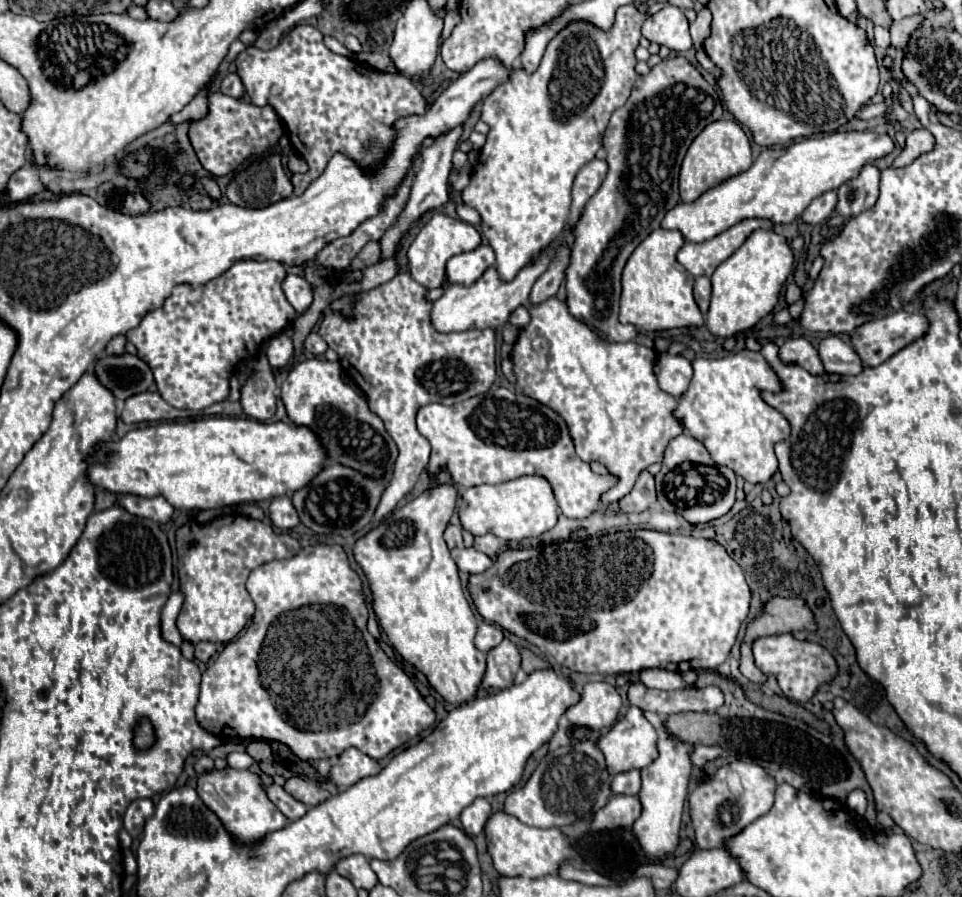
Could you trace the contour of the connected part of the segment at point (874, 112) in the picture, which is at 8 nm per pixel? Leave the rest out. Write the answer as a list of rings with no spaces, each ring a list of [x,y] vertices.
[[[886,99],[886,101],[880,103],[880,105],[864,105],[864,107],[856,113],[856,119],[868,121],[868,119],[874,119],[874,117],[882,117],[884,111],[886,111],[890,105],[892,105],[892,99]]]

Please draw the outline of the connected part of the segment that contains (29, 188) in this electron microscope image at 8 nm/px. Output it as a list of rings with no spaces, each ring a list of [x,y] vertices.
[[[24,165],[10,177],[6,201],[14,201],[14,203],[28,201],[42,191],[46,191],[46,185],[40,181],[38,169],[34,169],[32,165]]]

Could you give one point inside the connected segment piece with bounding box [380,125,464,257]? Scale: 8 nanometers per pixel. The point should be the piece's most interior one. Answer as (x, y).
(429, 190)

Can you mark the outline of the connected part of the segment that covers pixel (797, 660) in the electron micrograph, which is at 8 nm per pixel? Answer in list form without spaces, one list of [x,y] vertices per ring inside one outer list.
[[[790,633],[756,639],[752,647],[752,655],[756,667],[768,677],[774,675],[784,695],[796,703],[810,701],[820,685],[830,683],[838,675],[838,663],[826,647],[812,641],[796,641]]]

